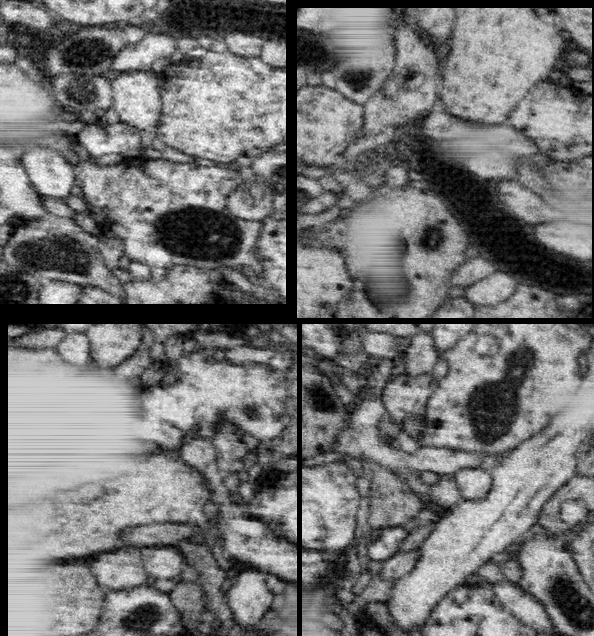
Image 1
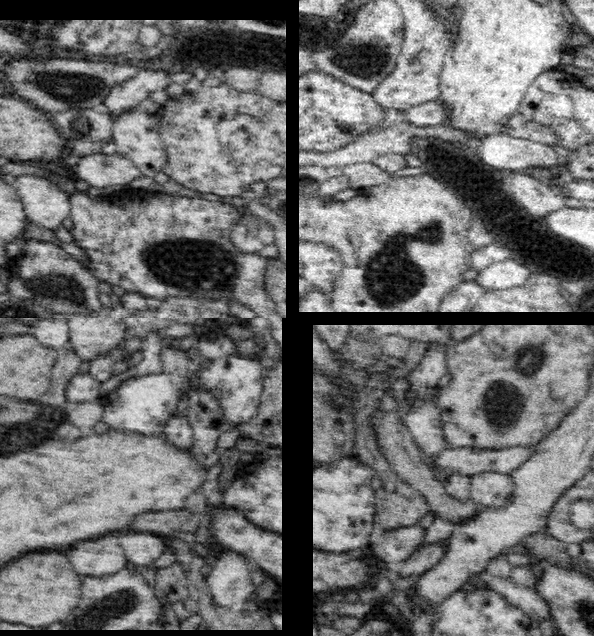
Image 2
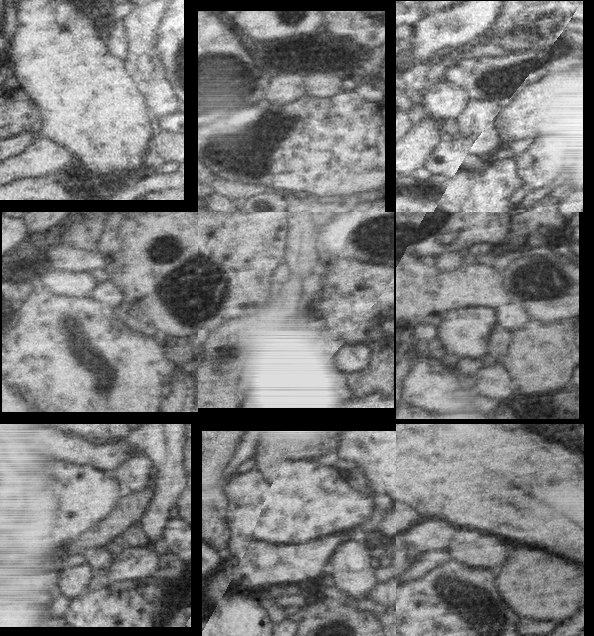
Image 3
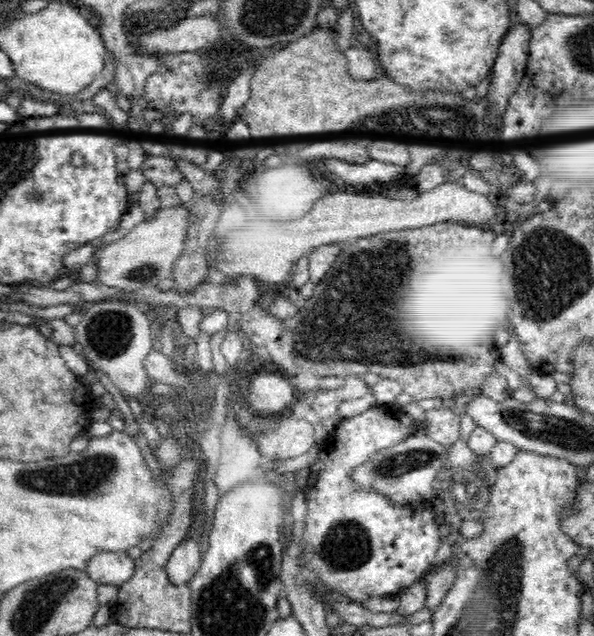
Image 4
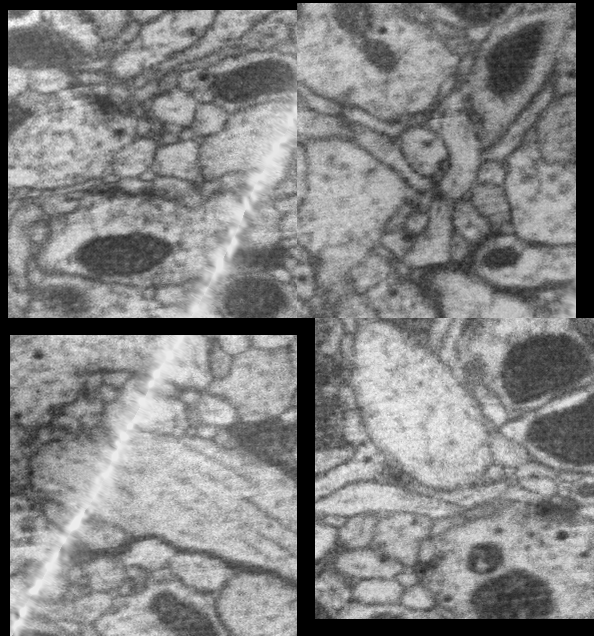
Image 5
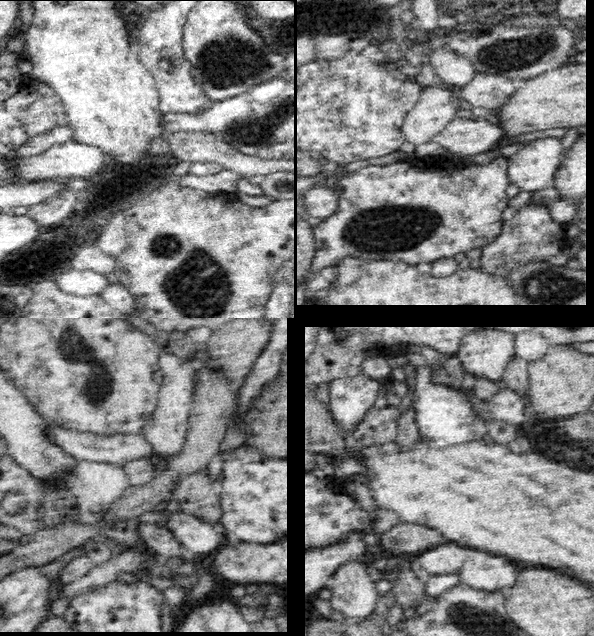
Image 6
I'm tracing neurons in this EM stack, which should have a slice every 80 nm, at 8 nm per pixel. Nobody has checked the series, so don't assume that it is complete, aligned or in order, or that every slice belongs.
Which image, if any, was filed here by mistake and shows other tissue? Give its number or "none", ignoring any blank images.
4

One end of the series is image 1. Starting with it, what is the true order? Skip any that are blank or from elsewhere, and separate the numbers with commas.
1, 2, 6, 3, 5

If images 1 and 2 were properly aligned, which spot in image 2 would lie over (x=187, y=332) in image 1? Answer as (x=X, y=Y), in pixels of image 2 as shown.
(x=165, y=319)

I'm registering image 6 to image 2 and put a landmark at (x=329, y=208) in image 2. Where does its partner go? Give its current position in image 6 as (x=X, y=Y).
(x=263, y=214)

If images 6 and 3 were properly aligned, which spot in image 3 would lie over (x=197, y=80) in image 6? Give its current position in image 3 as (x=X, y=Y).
(x=179, y=80)

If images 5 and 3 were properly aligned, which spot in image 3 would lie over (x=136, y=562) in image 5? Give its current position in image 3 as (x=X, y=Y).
(x=417, y=539)

